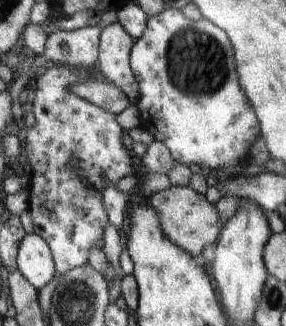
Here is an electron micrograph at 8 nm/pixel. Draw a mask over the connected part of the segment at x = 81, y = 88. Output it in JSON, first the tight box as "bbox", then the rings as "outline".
{"bbox":[72,82,131,114],"outline":[[[78,82],[72,86],[72,92],[74,95],[78,95],[113,114],[126,111],[126,108],[131,105],[124,92],[110,82]]]}

